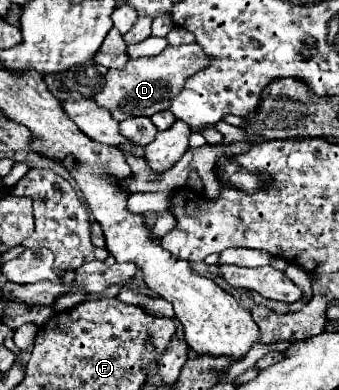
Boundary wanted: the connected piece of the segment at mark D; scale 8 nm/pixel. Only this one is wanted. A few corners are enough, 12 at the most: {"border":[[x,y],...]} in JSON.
{"border":[[167,45],[107,73],[93,99],[117,121],[169,109],[211,57]]}

